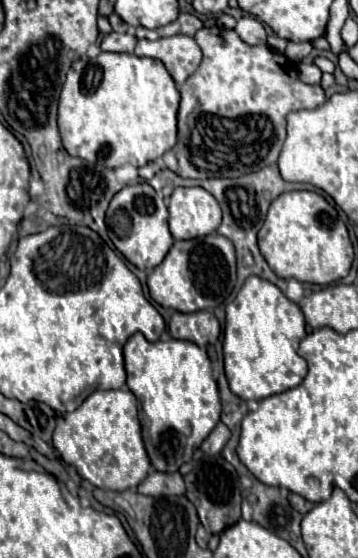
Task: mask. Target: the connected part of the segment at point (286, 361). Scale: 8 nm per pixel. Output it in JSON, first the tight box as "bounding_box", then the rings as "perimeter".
{"bounding_box":[223,275,307,401],"perimeter":[[[251,275],[225,311],[223,363],[229,389],[237,397],[259,401],[293,389],[305,379],[307,363],[297,355],[299,341],[305,337],[305,317],[297,303],[289,301],[273,283]]]}

